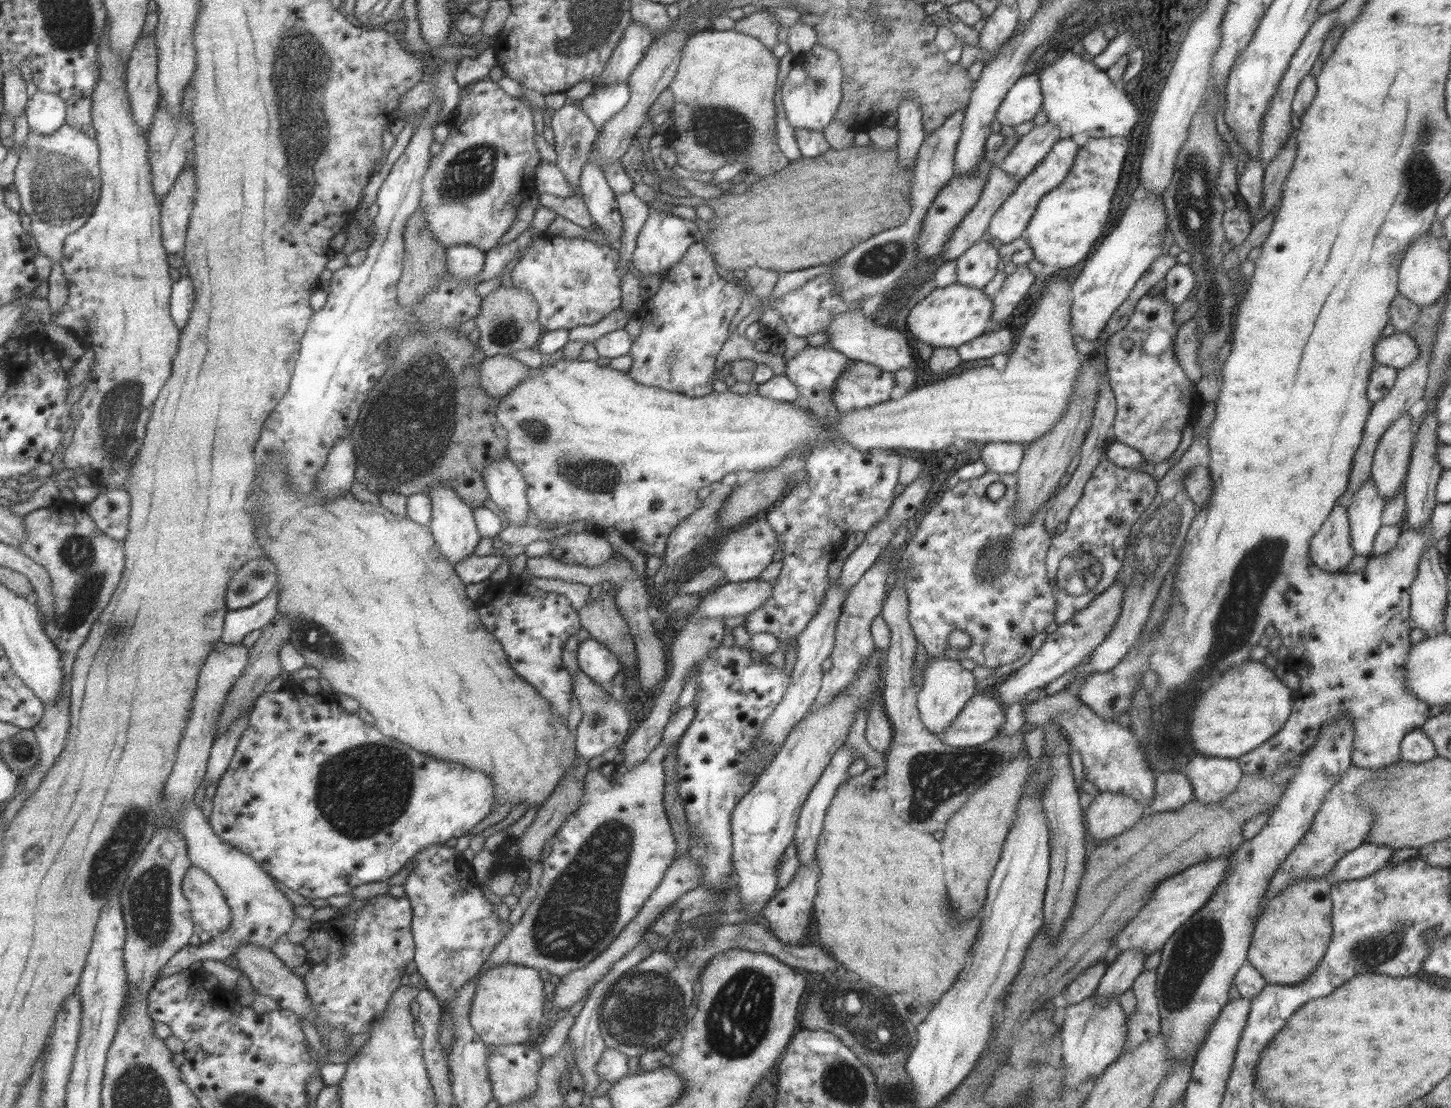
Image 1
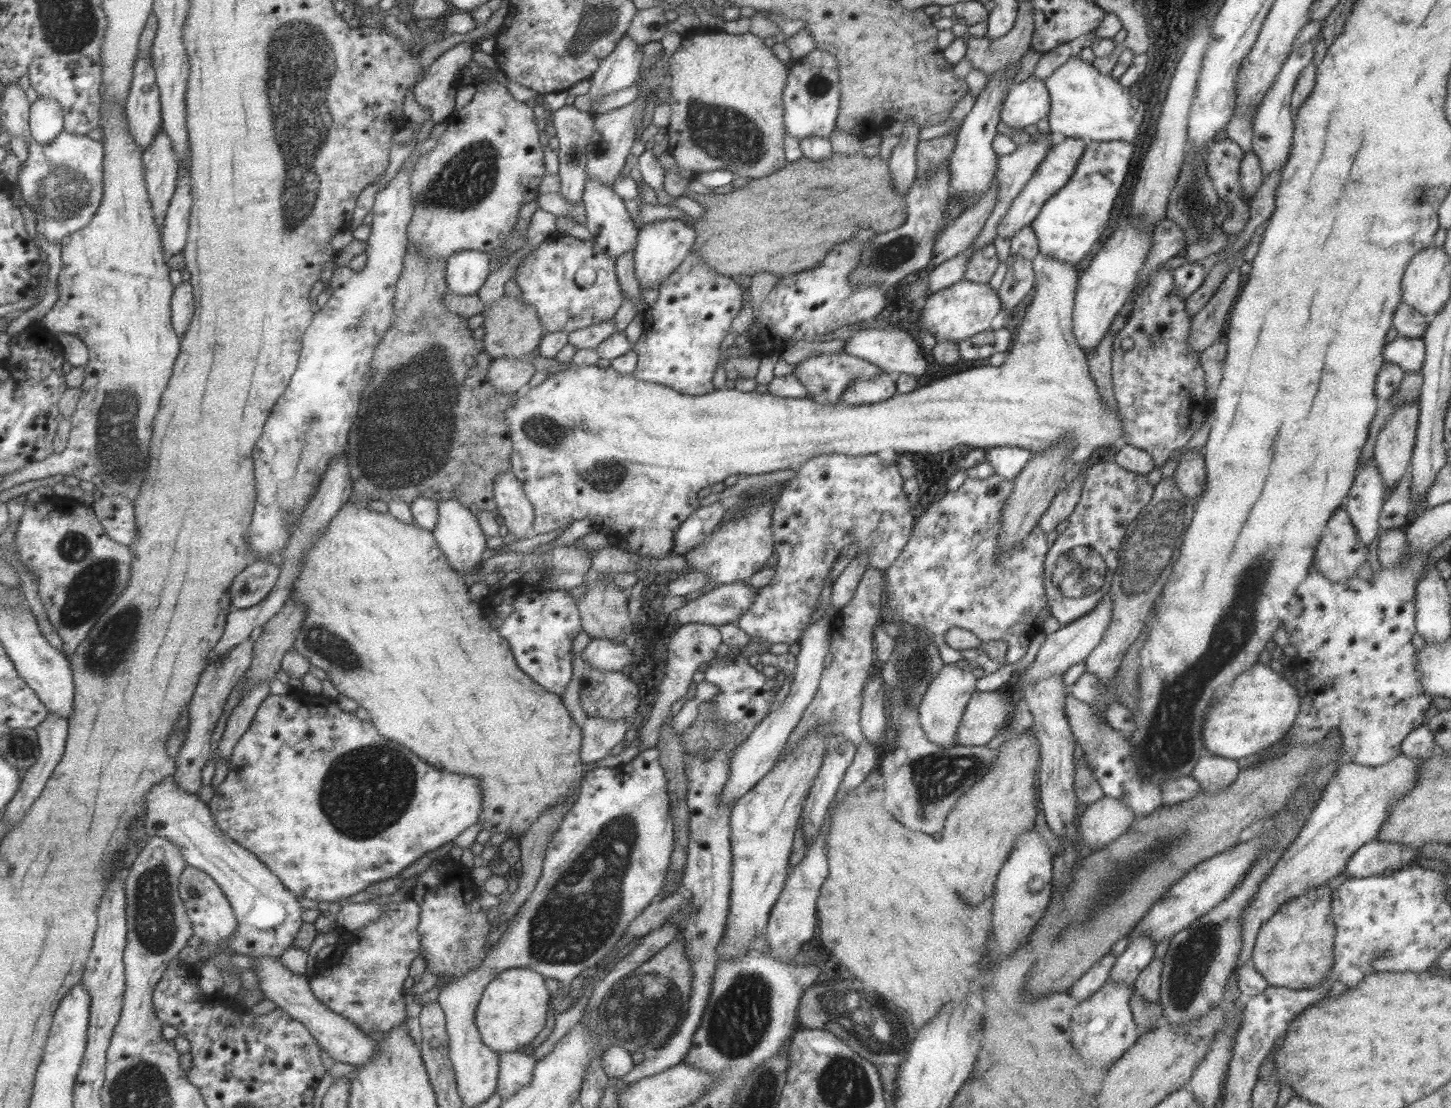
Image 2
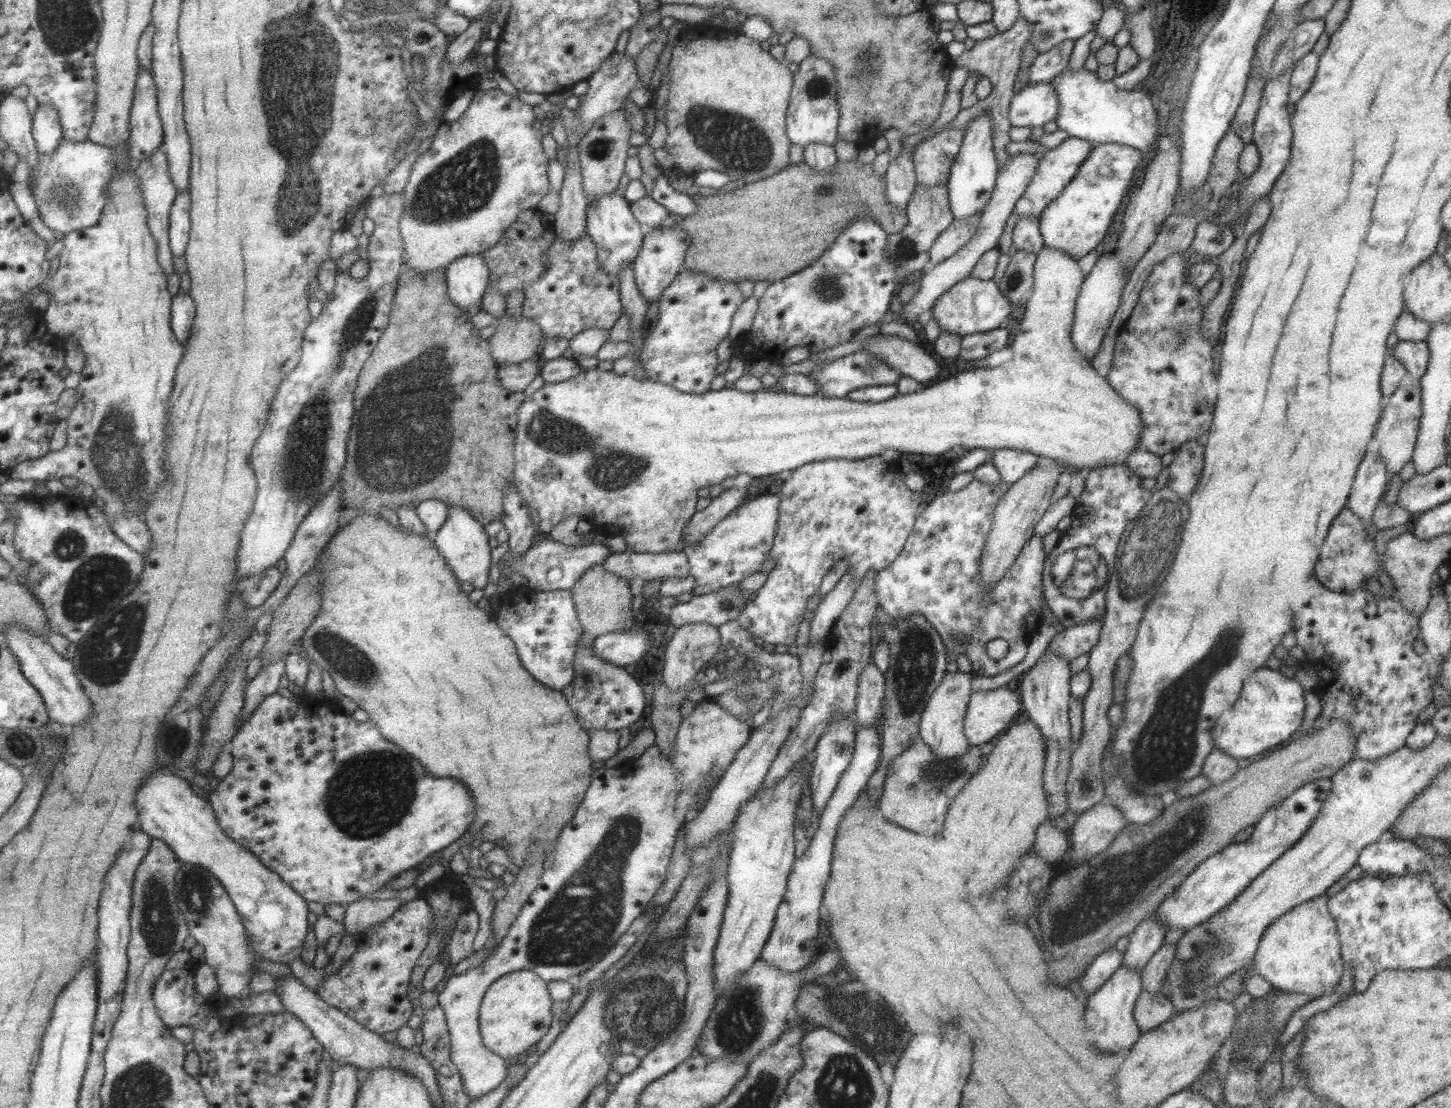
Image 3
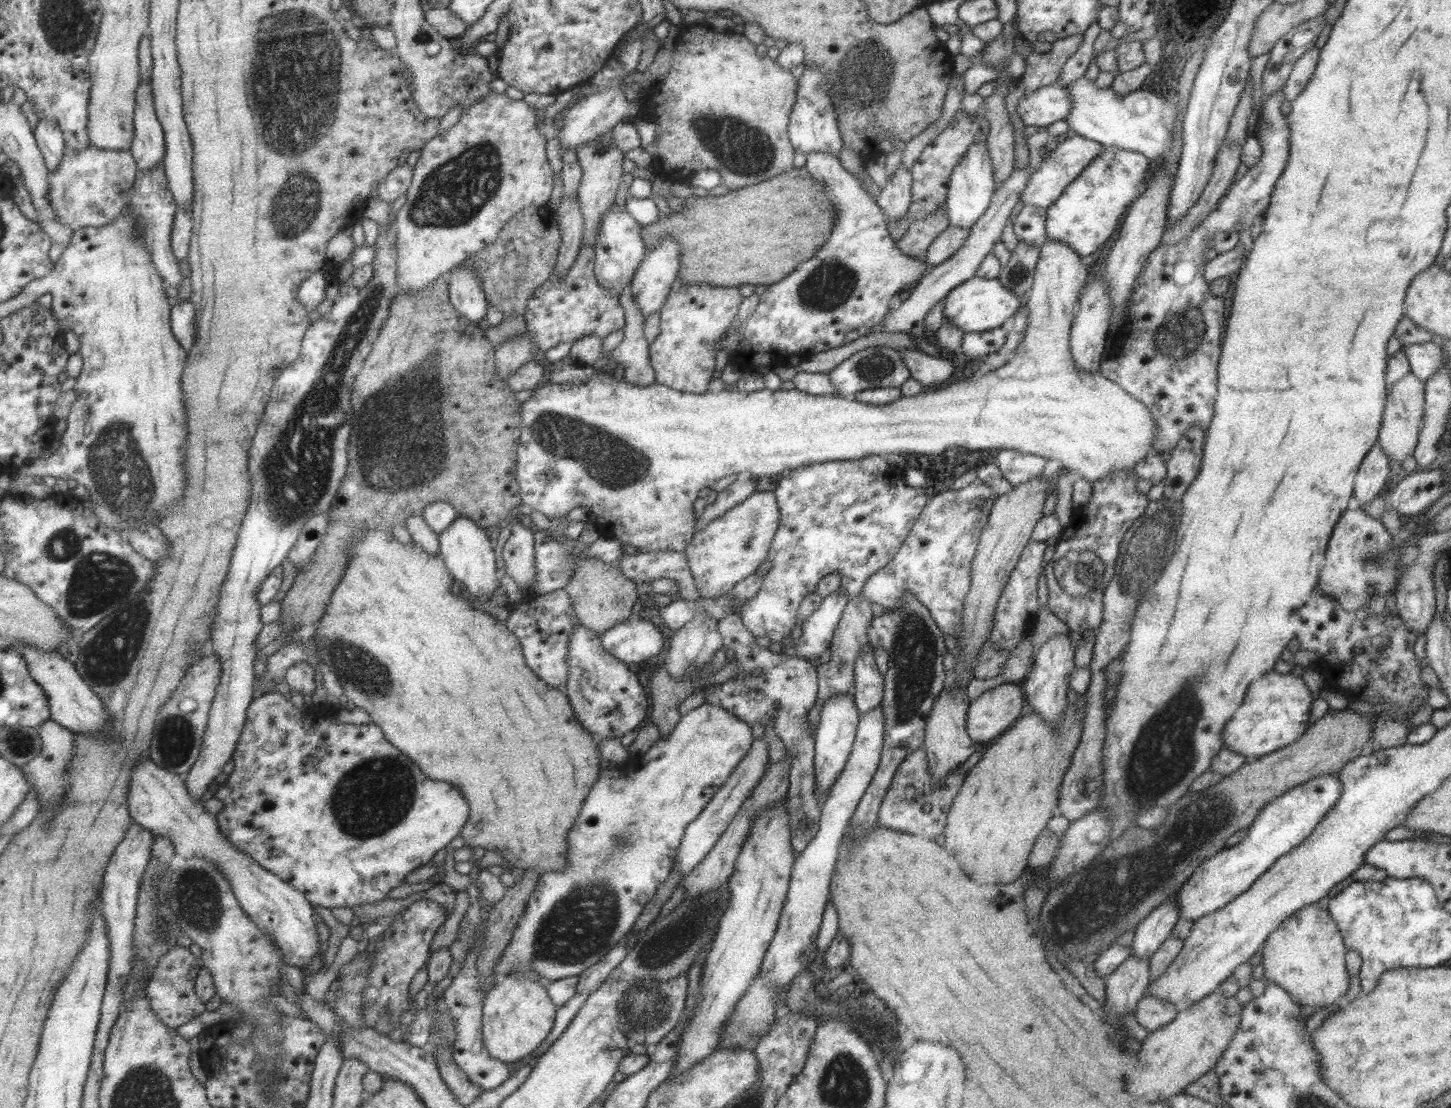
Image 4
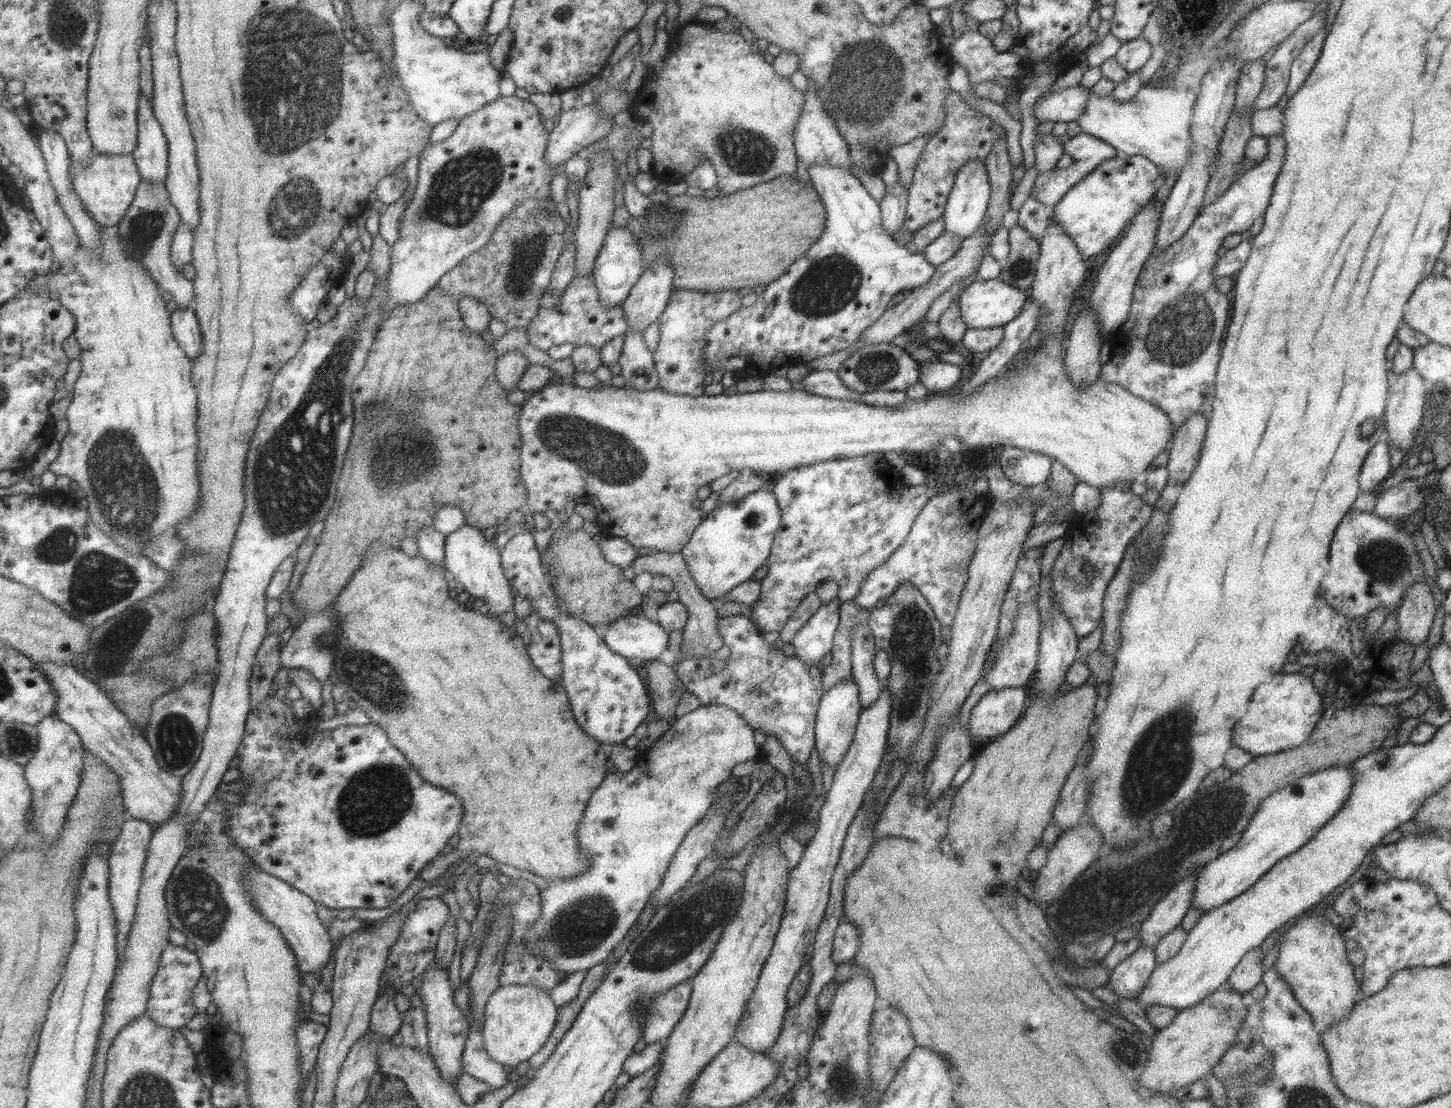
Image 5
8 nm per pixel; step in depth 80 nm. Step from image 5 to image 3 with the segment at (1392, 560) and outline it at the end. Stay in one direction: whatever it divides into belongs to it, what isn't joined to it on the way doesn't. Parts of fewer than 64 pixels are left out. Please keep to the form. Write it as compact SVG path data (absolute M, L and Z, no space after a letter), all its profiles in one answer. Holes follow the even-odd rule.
M1343 507L1330 522L1327 534L1319 549L1318 561L1313 567L1314 576L1323 586L1334 591L1354 591L1363 587L1363 580L1374 577L1377 568L1382 569L1381 552L1373 550L1373 538L1377 531L1372 521L1362 522L1347 507Z

